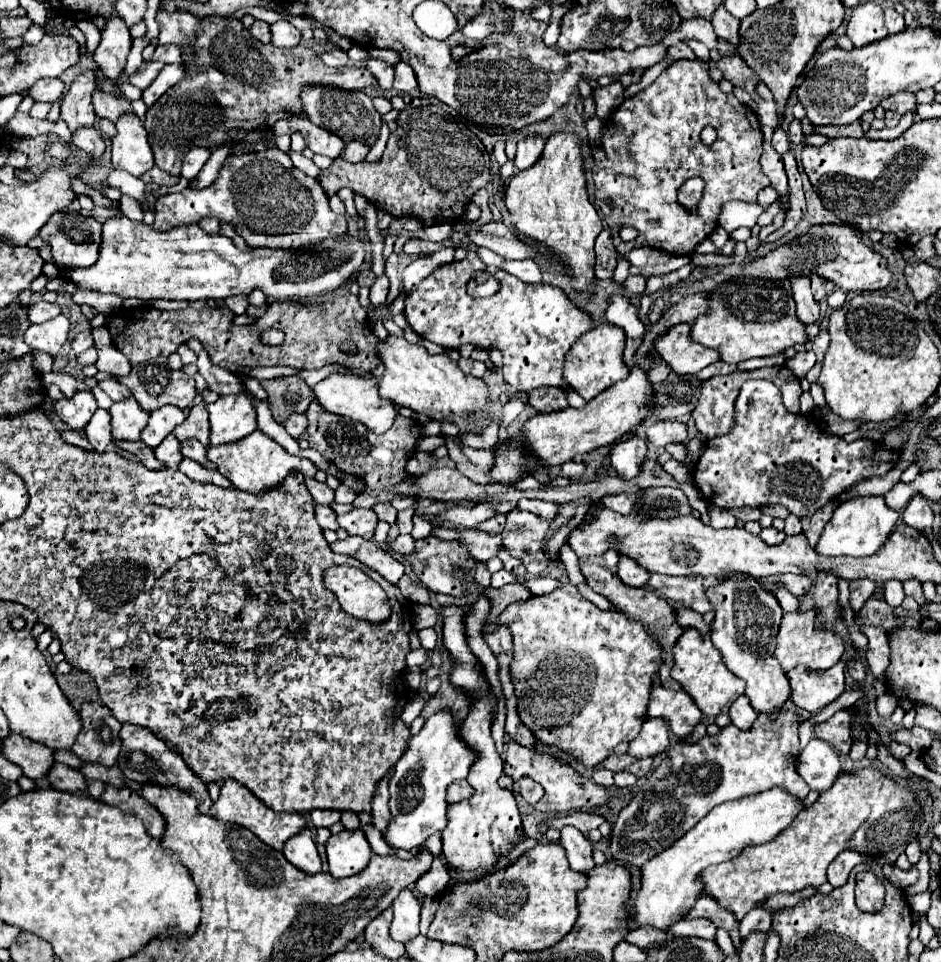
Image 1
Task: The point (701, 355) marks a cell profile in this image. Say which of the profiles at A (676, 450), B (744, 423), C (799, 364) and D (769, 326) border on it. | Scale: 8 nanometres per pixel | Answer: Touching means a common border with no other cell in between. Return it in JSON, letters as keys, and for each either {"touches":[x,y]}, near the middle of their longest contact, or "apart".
{"A":"apart","B":"apart","C":"apart","D":{"touches":[702,345]}}

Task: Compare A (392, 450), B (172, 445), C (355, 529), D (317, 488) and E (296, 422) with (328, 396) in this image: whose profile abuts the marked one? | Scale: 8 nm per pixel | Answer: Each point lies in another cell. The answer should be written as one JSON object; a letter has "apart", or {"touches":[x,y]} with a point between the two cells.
{"A":{"touches":[334,413]},"B":"apart","C":"apart","D":"apart","E":"apart"}

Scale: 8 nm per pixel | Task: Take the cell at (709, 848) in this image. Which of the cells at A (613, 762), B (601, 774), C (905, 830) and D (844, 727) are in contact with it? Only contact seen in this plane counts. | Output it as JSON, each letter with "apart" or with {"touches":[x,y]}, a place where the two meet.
{"A":"apart","B":"apart","C":{"touches":[743,849]},"D":"apart"}

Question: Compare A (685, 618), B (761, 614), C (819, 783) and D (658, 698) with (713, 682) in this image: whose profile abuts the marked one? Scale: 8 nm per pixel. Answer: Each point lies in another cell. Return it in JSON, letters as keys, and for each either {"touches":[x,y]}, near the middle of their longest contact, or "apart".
{"A":{"touches":[698,630]},"B":{"touches":[726,664]},"C":"apart","D":{"touches":[694,702]}}

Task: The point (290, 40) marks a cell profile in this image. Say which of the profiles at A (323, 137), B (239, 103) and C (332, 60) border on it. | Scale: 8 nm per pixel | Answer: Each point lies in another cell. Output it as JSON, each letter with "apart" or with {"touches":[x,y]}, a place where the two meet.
{"A":"apart","B":{"touches":[284,47]},"C":"apart"}

